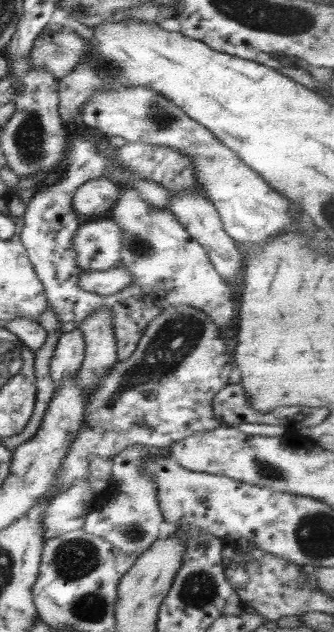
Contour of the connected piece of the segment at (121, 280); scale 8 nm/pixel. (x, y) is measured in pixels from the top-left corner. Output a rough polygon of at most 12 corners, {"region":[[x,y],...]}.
{"region":[[119,264],[80,271],[79,286],[96,295],[125,290],[133,275]]}

